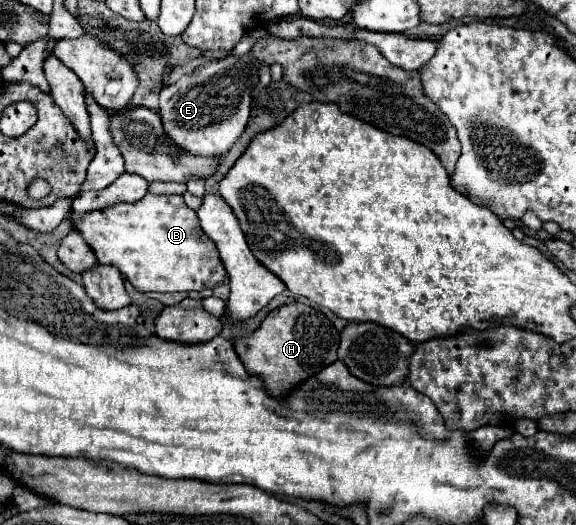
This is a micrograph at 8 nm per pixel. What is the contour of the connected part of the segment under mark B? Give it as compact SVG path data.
M148 192L134 204L116 204L86 216L74 214L72 220L74 226L82 232L84 240L96 252L98 264L116 266L138 292L200 292L204 288L220 286L226 278L226 270L216 252L216 246L212 240L208 240L208 236L204 236L196 212L184 204L182 196L156 196Z

